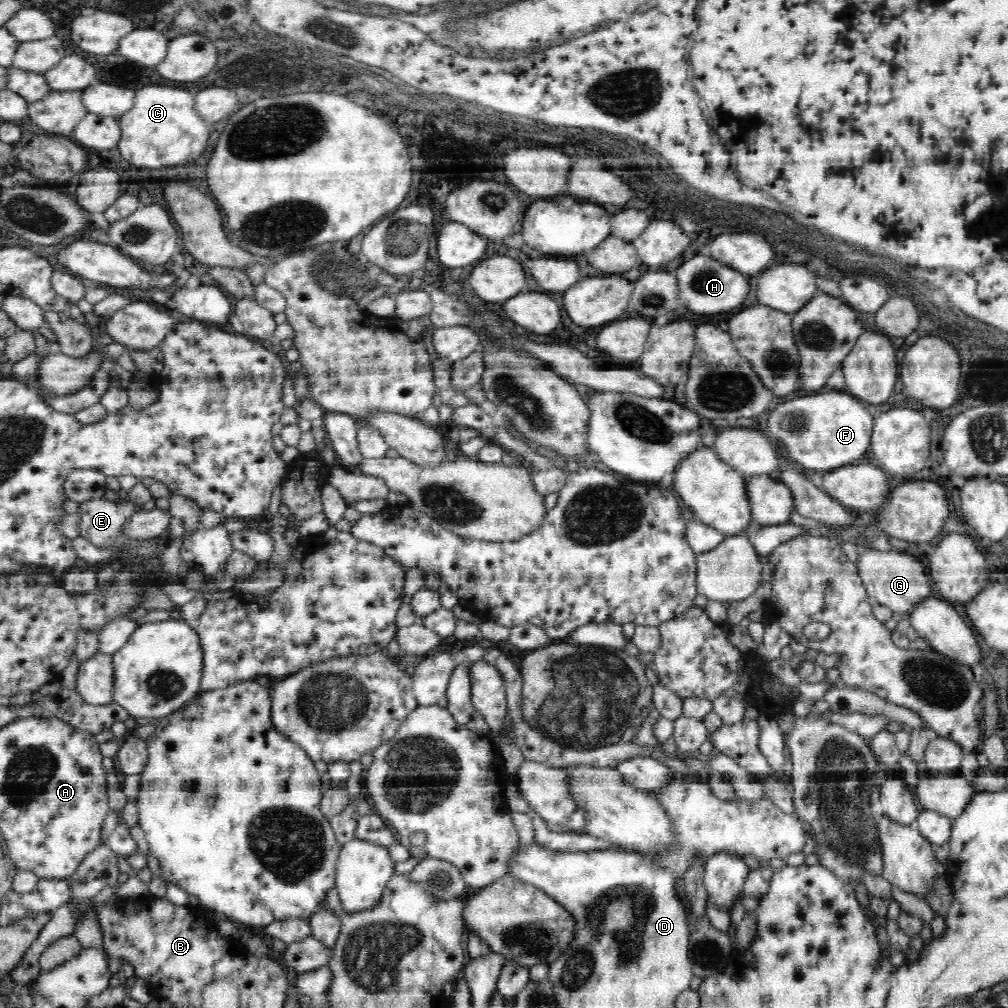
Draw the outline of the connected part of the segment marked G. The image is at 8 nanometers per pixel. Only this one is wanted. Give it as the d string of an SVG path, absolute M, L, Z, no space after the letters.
M877 545L865 549L859 547L857 567L859 577L870 598L888 606L892 612L902 614L903 617L912 614L914 608L918 608L922 602L926 602L936 593L932 589L932 579L928 576L928 570L922 561L908 552L896 552L888 547L881 549Z

